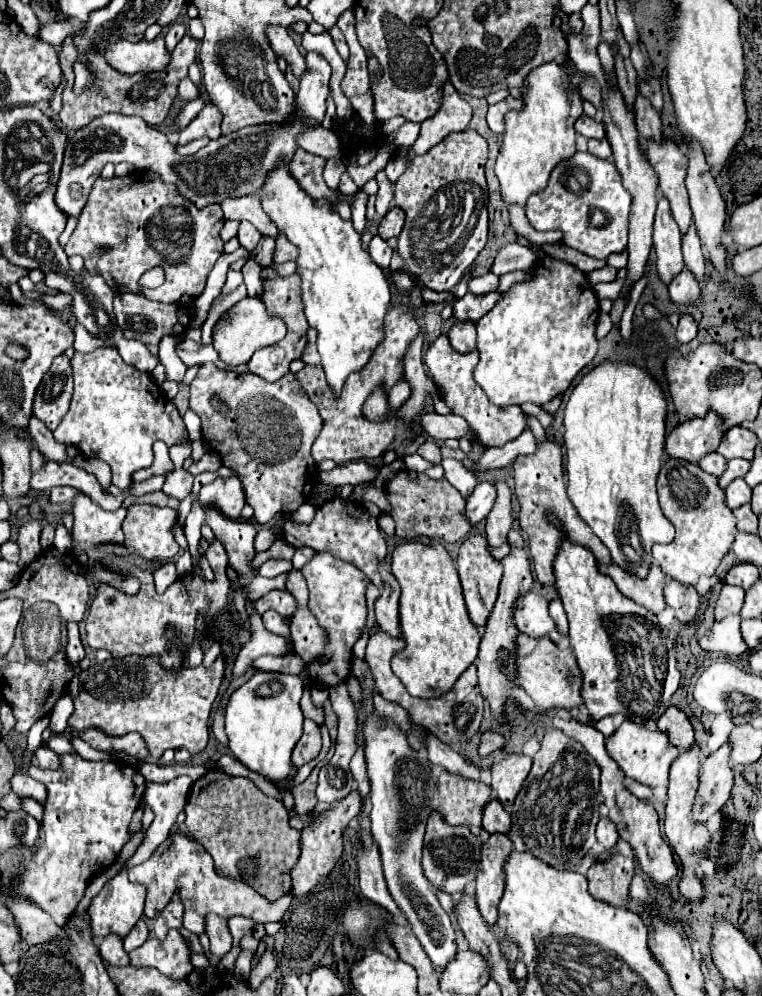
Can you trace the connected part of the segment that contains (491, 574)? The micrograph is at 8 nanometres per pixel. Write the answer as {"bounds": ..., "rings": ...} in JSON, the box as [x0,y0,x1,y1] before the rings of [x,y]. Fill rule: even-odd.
{"bounds":[457,534,503,628],"rings":[[[473,534],[461,544],[459,556],[457,556],[457,568],[459,568],[459,578],[461,578],[461,586],[463,586],[469,616],[479,628],[483,628],[485,622],[487,622],[487,616],[489,616],[489,612],[491,612],[491,608],[497,600],[499,582],[501,582],[501,576],[503,576],[503,568],[501,568],[499,560],[495,560],[491,556],[485,536]]]}

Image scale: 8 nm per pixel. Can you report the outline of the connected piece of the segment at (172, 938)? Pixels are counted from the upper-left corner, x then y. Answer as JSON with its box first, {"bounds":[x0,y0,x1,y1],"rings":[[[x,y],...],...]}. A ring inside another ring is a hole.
{"bounds":[129,930,193,980],"rings":[[[177,930],[169,932],[165,942],[149,938],[143,946],[133,950],[129,958],[131,966],[135,968],[153,966],[173,980],[185,980],[193,972],[191,950],[187,946],[187,940]]]}

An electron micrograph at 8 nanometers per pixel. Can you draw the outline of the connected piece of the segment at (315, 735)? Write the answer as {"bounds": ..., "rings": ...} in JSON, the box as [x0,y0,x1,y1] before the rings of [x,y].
{"bounds":[293,718,321,768],"rings":[[[305,718],[303,722],[303,736],[299,738],[295,750],[293,750],[293,766],[299,768],[303,764],[307,764],[309,760],[313,760],[321,750],[321,734],[319,734],[319,726]]]}

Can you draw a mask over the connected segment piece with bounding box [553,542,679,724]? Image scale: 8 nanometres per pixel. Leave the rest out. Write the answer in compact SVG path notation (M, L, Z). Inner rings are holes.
M563 542L553 568L557 576L555 586L561 594L569 618L569 644L583 672L581 696L591 714L591 722L595 724L603 716L611 716L619 712L637 724L645 724L649 720L655 722L669 708L669 698L679 686L677 660L673 658L673 654L669 654L671 646L665 646L665 634L657 622L657 616L645 610L643 606L635 604L633 600L625 598L617 590L611 578L599 574L595 556L579 544Z

